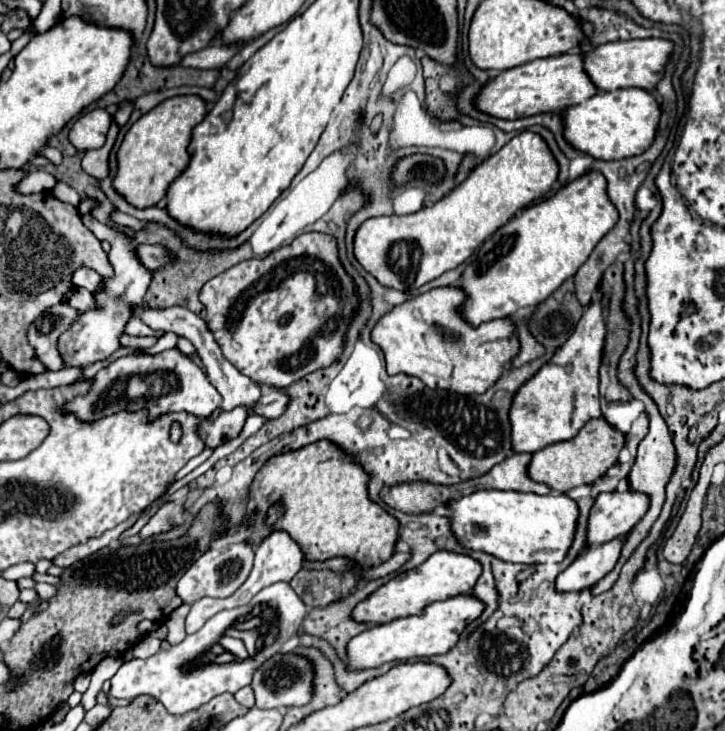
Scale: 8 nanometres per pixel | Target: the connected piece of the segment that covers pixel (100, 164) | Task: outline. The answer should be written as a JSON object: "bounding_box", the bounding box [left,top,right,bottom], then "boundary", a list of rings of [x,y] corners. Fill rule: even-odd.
{"bounding_box":[81,122,119,178],"boundary":[[[113,122],[113,126],[109,128],[109,134],[107,134],[105,144],[103,144],[101,148],[97,148],[97,150],[87,150],[87,152],[85,152],[81,166],[83,166],[83,170],[85,170],[89,176],[93,176],[93,178],[105,178],[105,176],[107,176],[107,170],[109,170],[109,166],[107,166],[107,162],[109,162],[109,152],[111,152],[111,148],[113,148],[113,144],[115,144],[117,132],[119,132],[119,128],[117,128],[117,124]]]}

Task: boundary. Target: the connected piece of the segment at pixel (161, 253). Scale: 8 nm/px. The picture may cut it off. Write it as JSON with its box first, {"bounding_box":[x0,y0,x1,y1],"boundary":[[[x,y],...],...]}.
{"bounding_box":[135,244,169,270],"boundary":[[[135,244],[135,254],[139,258],[139,262],[147,268],[147,270],[157,270],[163,264],[169,262],[167,250],[163,246],[153,246],[153,244]]]}

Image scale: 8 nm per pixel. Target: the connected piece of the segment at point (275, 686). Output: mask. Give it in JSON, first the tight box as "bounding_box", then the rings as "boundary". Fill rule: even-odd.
{"bounding_box":[253,654,311,708],"boundary":[[[275,654],[271,660],[267,660],[263,664],[263,668],[259,668],[259,672],[255,672],[253,676],[253,690],[255,690],[255,698],[257,698],[257,708],[289,708],[289,706],[305,706],[311,700],[311,662],[295,656],[295,654]]]}

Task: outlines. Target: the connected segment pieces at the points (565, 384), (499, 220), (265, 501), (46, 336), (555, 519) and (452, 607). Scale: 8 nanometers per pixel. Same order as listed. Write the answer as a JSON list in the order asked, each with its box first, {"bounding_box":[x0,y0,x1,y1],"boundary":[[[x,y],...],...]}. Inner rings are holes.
[{"bounding_box":[509,302,605,452],"boundary":[[[591,302],[573,334],[513,396],[509,408],[511,444],[515,452],[537,452],[549,444],[573,438],[585,422],[601,416],[599,366],[605,340],[605,314],[601,302]]]},{"bounding_box":[355,132,559,292],"boundary":[[[521,132],[513,140],[509,140],[497,154],[489,156],[479,168],[475,168],[467,180],[463,180],[457,188],[453,188],[451,194],[435,202],[433,206],[421,208],[419,212],[407,214],[407,216],[379,216],[365,220],[357,232],[355,232],[355,258],[357,262],[375,276],[383,286],[395,288],[401,292],[407,292],[409,288],[421,288],[423,284],[435,280],[447,270],[457,268],[463,264],[491,234],[497,232],[517,210],[529,206],[531,202],[543,198],[553,182],[557,180],[559,166],[547,148],[545,140],[535,132]]]},{"bounding_box":[241,440,399,568],"boundary":[[[327,440],[267,460],[257,472],[249,496],[255,506],[241,522],[241,526],[253,530],[249,544],[261,544],[273,530],[285,530],[299,544],[305,560],[311,562],[343,556],[351,558],[357,568],[373,568],[393,556],[399,522],[369,500],[367,472],[363,472],[359,464],[351,464],[351,458],[343,456],[343,452]],[[273,504],[281,504],[283,516],[279,516],[273,526],[267,526],[267,510]]]},{"bounding_box":[27,304,79,370],"boundary":[[[57,304],[45,310],[43,314],[37,316],[37,320],[29,326],[27,330],[27,340],[35,350],[37,360],[47,368],[47,370],[61,370],[63,362],[59,360],[59,352],[55,352],[55,340],[59,338],[59,332],[75,320],[79,312],[73,310],[69,304]]]},{"bounding_box":[445,490,579,562],"boundary":[[[475,490],[445,504],[451,510],[451,534],[469,550],[487,552],[505,562],[559,562],[571,546],[579,516],[577,504],[561,492],[537,496],[505,490]]]},{"bounding_box":[347,596,483,670],"boundary":[[[453,596],[429,604],[419,616],[405,616],[387,624],[369,626],[347,644],[347,670],[365,670],[383,666],[387,662],[407,662],[413,658],[445,654],[457,644],[459,634],[465,630],[465,626],[481,616],[483,608],[483,602],[473,596]]]}]

